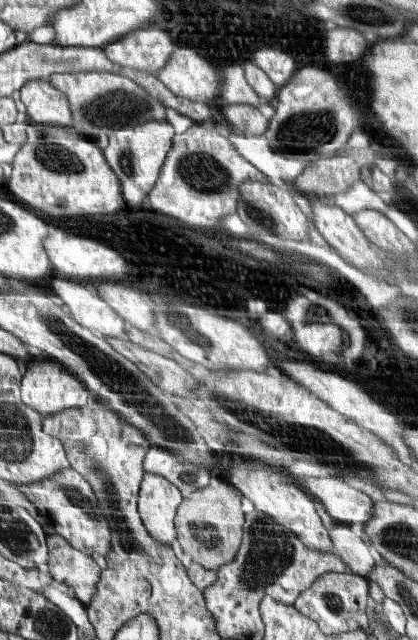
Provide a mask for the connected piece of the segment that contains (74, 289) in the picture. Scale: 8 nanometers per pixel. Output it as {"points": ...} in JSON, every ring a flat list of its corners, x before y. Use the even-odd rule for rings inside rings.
{"points":[[59,277,51,279,49,285,51,289,55,289,50,292,68,305,70,314,77,323,106,338,127,339,125,321,103,297,87,289,87,285]]}

